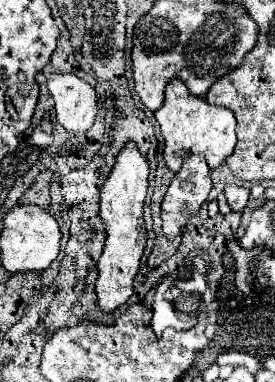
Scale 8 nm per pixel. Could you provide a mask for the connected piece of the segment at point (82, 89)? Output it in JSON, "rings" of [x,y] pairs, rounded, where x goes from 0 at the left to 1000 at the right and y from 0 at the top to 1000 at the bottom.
{"rings":[[[204,194],[175,209],[175,241],[196,262],[211,319],[255,346],[335,335],[356,277],[342,230],[269,194]]]}

